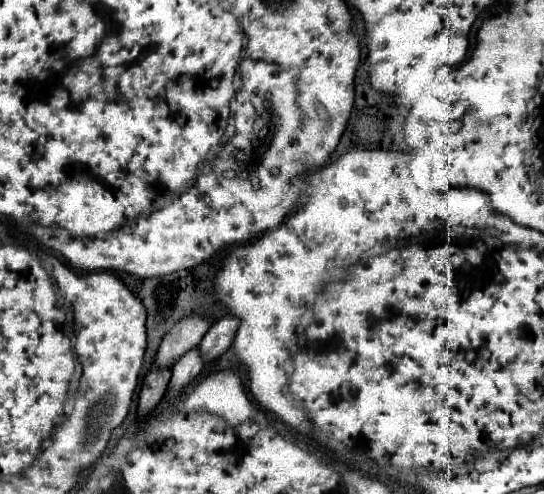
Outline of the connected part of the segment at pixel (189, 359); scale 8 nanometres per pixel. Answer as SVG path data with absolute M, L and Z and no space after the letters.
M194 346L192 350L188 350L186 354L182 354L176 364L172 366L172 380L170 380L170 388L168 388L168 398L176 398L182 388L200 374L204 366L204 360L202 360L202 354L200 354L200 348Z

